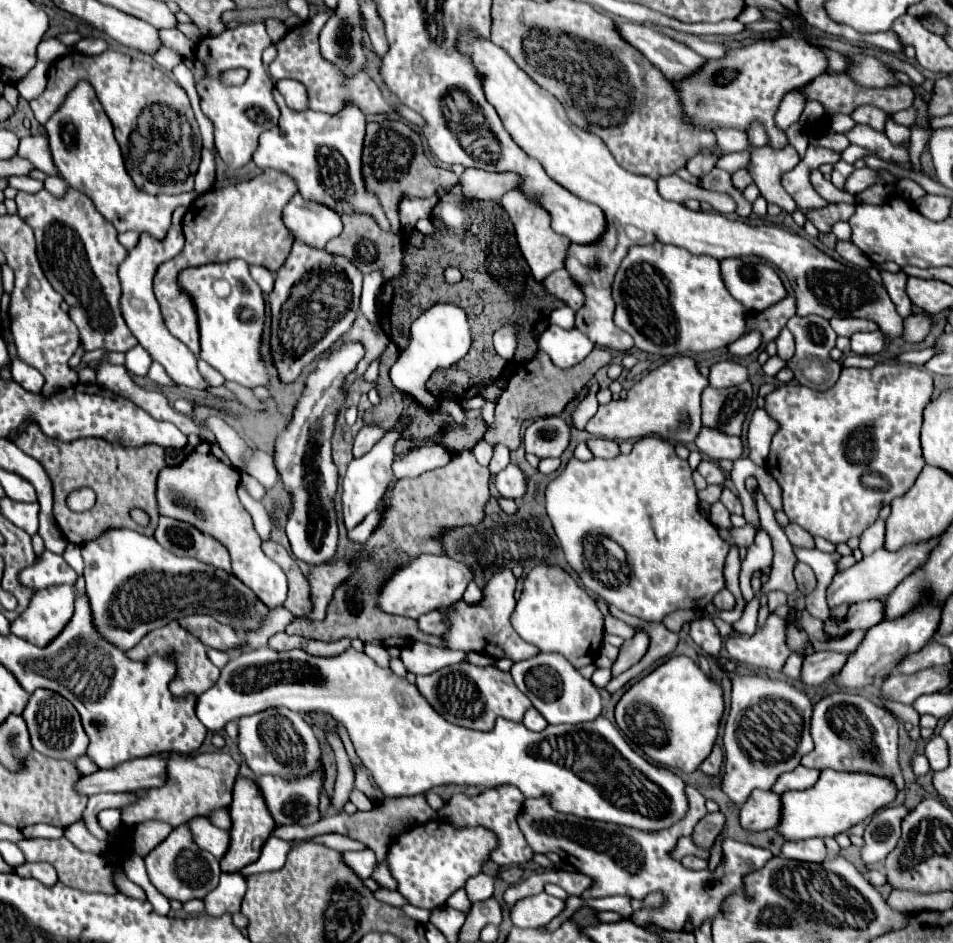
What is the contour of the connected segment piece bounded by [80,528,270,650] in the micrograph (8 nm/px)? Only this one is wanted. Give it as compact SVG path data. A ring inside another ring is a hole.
M120 528L104 532L98 540L80 547L84 558L86 594L94 630L118 650L130 650L150 630L180 618L182 614L208 614L236 632L258 630L270 608L244 586L232 572L220 570L196 558L180 558L164 550L154 538Z

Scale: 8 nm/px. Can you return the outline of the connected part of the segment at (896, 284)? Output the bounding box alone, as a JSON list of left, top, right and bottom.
[882,270,910,318]

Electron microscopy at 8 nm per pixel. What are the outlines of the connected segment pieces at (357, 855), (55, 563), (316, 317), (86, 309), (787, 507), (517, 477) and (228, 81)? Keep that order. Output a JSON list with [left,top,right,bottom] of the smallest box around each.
[[342,848,376,878],[20,550,78,590],[268,242,362,382],[18,188,134,352],[764,362,932,544],[494,464,528,500],[222,68,248,86]]

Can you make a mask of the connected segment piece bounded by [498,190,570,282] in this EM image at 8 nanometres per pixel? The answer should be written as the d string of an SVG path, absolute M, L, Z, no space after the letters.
M510 190L498 202L504 208L504 212L510 216L510 222L514 226L520 252L522 252L524 260L528 262L534 280L536 282L542 282L548 274L560 270L564 266L564 250L568 248L570 240L564 238L564 236L560 236L560 234L556 234L550 228L548 212L546 210L540 210L538 206L532 206L532 202L528 202L528 198L524 198L524 194L520 194L518 190Z

